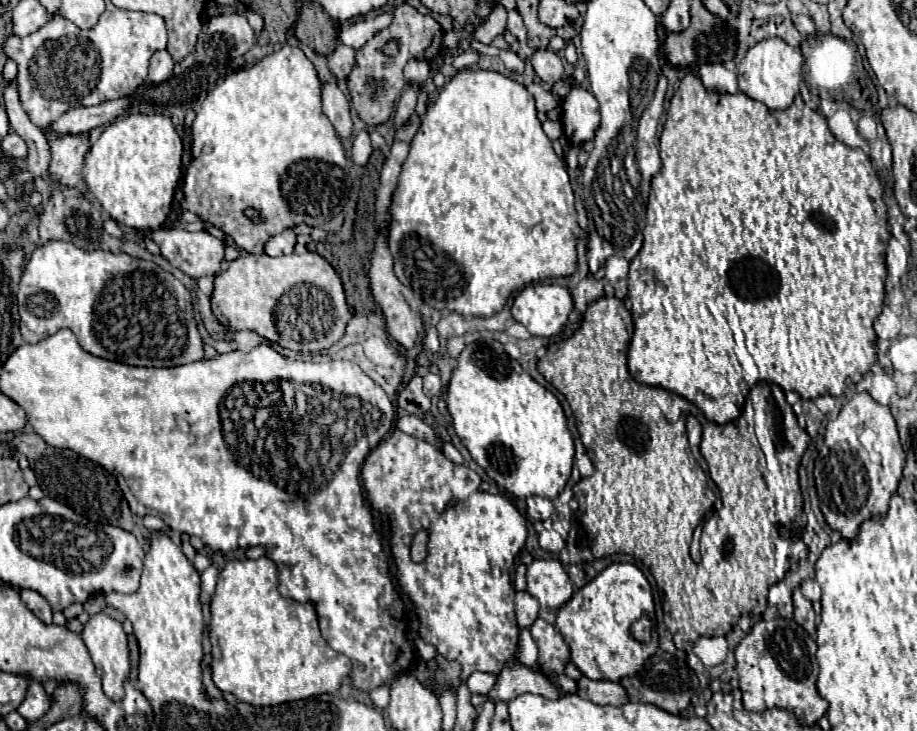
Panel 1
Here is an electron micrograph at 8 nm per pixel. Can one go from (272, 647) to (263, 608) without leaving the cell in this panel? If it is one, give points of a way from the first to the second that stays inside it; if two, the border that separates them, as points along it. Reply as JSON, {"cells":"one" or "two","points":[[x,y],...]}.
{"cells":"one","points":[[268,628]]}

